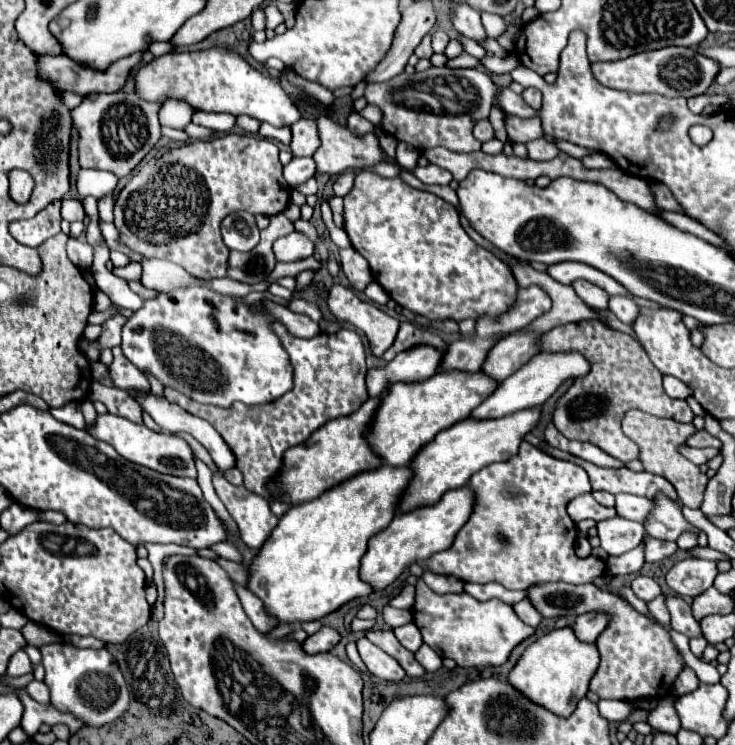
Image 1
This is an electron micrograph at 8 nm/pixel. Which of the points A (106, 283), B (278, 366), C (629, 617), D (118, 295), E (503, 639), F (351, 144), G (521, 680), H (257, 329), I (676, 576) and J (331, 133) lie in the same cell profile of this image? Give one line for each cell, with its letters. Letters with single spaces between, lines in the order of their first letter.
A D
B H
C
E
F J
G
I

